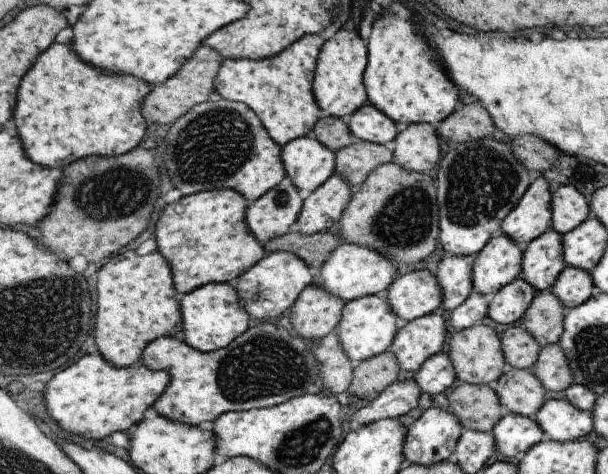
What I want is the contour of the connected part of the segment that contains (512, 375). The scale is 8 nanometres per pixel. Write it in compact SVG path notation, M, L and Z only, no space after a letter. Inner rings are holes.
M507 367L492 384L503 413L515 413L531 418L544 403L545 389L528 369Z

